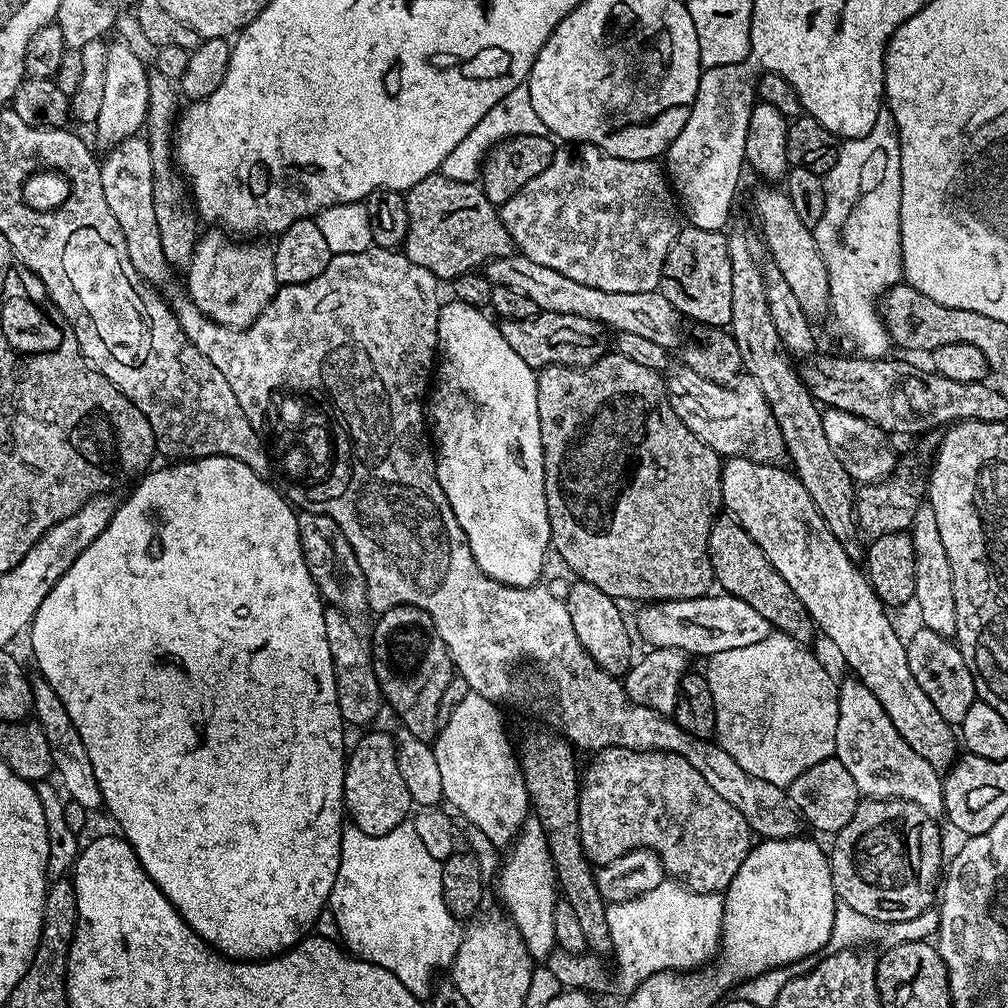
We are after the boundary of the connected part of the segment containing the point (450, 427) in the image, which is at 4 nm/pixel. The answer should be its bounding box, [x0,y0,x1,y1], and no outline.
[426,298,552,588]

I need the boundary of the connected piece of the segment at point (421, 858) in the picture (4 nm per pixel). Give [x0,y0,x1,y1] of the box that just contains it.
[327,822,462,1001]

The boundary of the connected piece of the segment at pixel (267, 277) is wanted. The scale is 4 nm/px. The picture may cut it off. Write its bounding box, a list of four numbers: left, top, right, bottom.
[186,230,277,328]

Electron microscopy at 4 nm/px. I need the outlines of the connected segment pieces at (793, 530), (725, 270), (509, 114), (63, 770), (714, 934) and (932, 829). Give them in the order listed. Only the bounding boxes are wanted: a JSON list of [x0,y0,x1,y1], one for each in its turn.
[[720,456,958,770],[660,227,730,329],[439,83,549,181],[32,678,104,810],[608,878,724,981],[830,798,942,926]]

